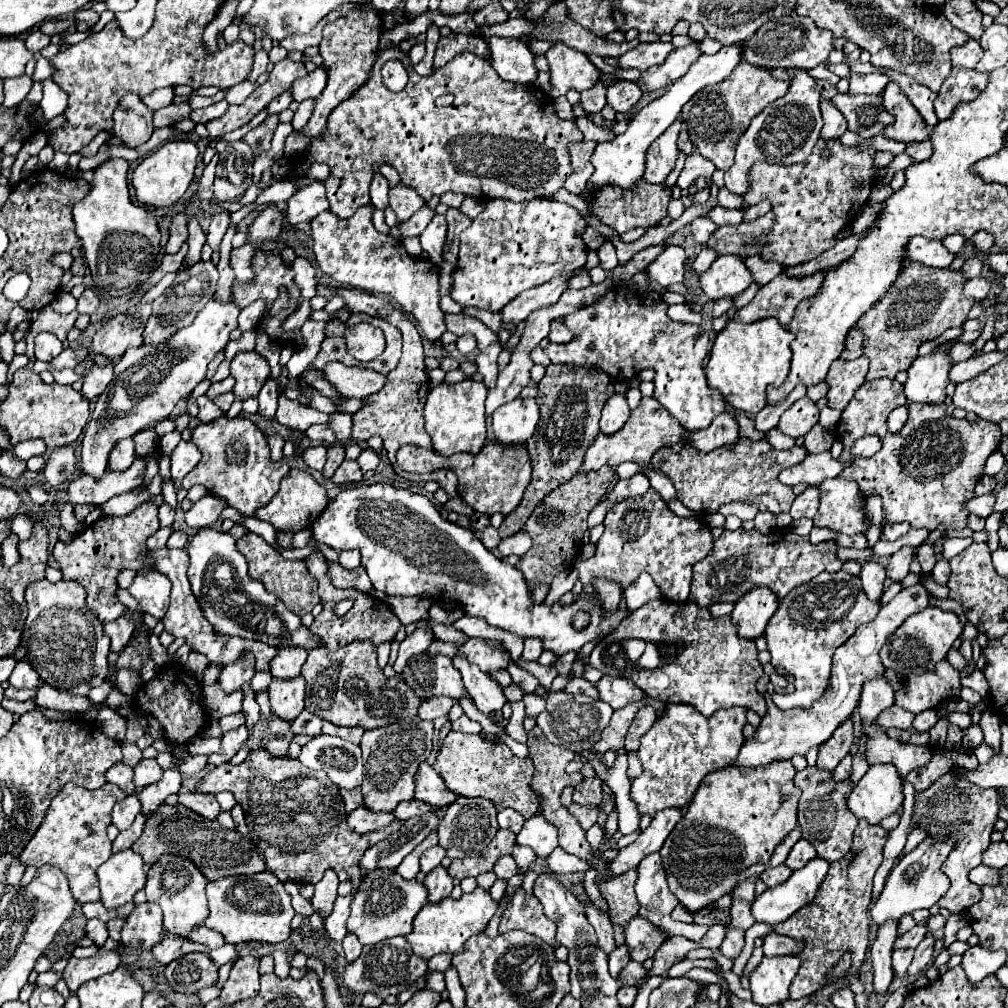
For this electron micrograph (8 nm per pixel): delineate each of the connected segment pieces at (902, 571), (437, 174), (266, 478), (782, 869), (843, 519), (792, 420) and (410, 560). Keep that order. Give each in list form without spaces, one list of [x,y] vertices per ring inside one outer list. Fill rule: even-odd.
[[[903,546],[901,550],[897,550],[891,558],[889,558],[889,564],[887,564],[887,576],[895,582],[903,580],[907,574],[909,574],[909,564],[915,556],[915,548],[913,546]]]
[[[391,46],[379,52],[367,84],[329,114],[327,128],[321,138],[315,138],[299,156],[289,158],[293,166],[285,172],[283,180],[289,180],[297,188],[303,188],[315,182],[315,178],[307,176],[309,166],[313,162],[327,164],[329,176],[323,180],[323,184],[327,190],[331,212],[339,218],[351,218],[357,208],[371,204],[369,186],[373,180],[373,166],[381,164],[393,166],[399,172],[401,182],[423,196],[423,200],[441,196],[445,192],[461,192],[465,196],[483,200],[505,198],[523,202],[531,198],[553,196],[563,186],[563,182],[573,172],[567,144],[577,140],[583,140],[581,130],[575,122],[561,120],[557,116],[553,98],[533,86],[503,82],[487,60],[471,52],[461,52],[459,56],[455,56],[455,60],[449,60],[449,64],[423,78],[413,70],[409,54],[403,52],[399,46]],[[387,60],[403,62],[405,70],[409,72],[409,82],[401,92],[391,92],[381,82],[381,66]],[[441,94],[455,94],[455,102],[447,108],[437,108],[435,98]]]
[[[223,414],[215,422],[199,424],[193,430],[193,444],[201,450],[203,458],[183,478],[183,488],[189,490],[193,484],[201,484],[213,496],[227,500],[227,506],[239,510],[243,516],[253,516],[257,508],[267,506],[275,492],[279,492],[279,482],[291,470],[287,462],[273,462],[269,458],[265,434],[247,418],[227,418]]]
[[[785,864],[777,866],[777,868],[765,868],[765,872],[761,874],[761,880],[771,888],[771,886],[779,886],[783,884],[789,876],[791,876],[791,868],[787,868]]]
[[[831,478],[821,486],[821,506],[813,518],[817,528],[829,528],[843,534],[865,534],[869,520],[865,514],[865,496],[853,480]]]
[[[807,396],[797,400],[779,420],[779,430],[791,438],[797,436],[805,436],[819,420],[819,410],[815,406],[813,400],[809,400]]]
[[[371,484],[371,486],[353,486],[343,490],[333,502],[327,504],[327,508],[321,512],[321,516],[313,524],[313,536],[319,540],[319,544],[327,544],[333,550],[351,550],[357,548],[361,552],[361,566],[367,570],[367,576],[373,584],[373,588],[395,594],[395,596],[431,596],[435,602],[453,602],[463,606],[467,614],[485,618],[491,626],[497,626],[501,630],[513,632],[521,638],[541,638],[543,648],[553,652],[555,656],[563,656],[567,652],[579,652],[587,642],[595,642],[597,638],[609,636],[621,620],[625,620],[631,610],[617,610],[609,616],[603,616],[603,606],[597,598],[577,598],[573,604],[545,604],[545,602],[533,602],[529,586],[523,578],[523,574],[511,566],[501,562],[497,556],[487,552],[487,548],[481,544],[481,540],[467,528],[461,528],[449,520],[445,520],[439,510],[421,494],[413,494],[409,490],[393,488],[389,484]],[[579,610],[591,612],[591,624],[577,632],[571,626],[573,616]]]

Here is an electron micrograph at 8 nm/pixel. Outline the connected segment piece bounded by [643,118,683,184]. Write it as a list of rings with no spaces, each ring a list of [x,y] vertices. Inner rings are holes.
[[[675,120],[665,132],[663,136],[659,136],[651,148],[647,150],[647,170],[643,174],[643,180],[651,182],[651,184],[663,184],[663,180],[669,176],[669,172],[675,166],[679,148],[677,148],[677,136],[681,130],[683,120]]]

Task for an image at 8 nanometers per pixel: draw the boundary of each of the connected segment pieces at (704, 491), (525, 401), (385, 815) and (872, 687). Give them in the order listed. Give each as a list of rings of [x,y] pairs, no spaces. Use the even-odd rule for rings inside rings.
[[[741,438],[735,444],[735,450],[715,450],[715,452],[699,452],[697,448],[683,446],[679,452],[671,448],[661,448],[651,464],[661,470],[673,482],[677,490],[677,498],[693,512],[701,514],[715,514],[721,504],[747,500],[755,502],[759,510],[767,510],[773,514],[789,512],[797,494],[791,486],[779,482],[779,472],[803,462],[807,450],[803,446],[793,446],[791,450],[775,450],[767,440],[747,440]]]
[[[515,398],[493,412],[493,432],[501,444],[525,444],[537,426],[535,398]]]
[[[361,806],[361,808],[357,808],[355,812],[349,814],[347,824],[349,824],[349,828],[351,828],[353,832],[357,832],[357,834],[367,834],[367,832],[385,828],[385,826],[391,824],[393,820],[395,820],[393,812],[371,812],[369,808]]]
[[[885,678],[865,682],[863,694],[861,694],[861,704],[859,704],[859,714],[861,714],[863,726],[873,726],[877,714],[881,710],[893,706],[893,702],[895,702],[893,688]]]

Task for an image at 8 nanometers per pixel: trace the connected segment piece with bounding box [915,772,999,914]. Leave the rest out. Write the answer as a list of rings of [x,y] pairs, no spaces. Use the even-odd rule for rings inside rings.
[[[947,772],[945,776],[941,776],[931,788],[917,792],[915,816],[919,816],[921,828],[927,828],[929,836],[935,836],[935,838],[937,836],[959,838],[959,844],[953,848],[951,856],[943,864],[943,872],[951,878],[951,888],[937,902],[939,908],[947,908],[951,914],[961,914],[981,900],[981,888],[977,884],[971,884],[967,874],[971,868],[981,864],[981,852],[987,850],[987,846],[991,844],[991,832],[997,820],[997,812],[999,812],[999,804],[997,804],[995,790],[983,790],[975,784],[971,786],[967,780],[959,778],[953,772]]]

